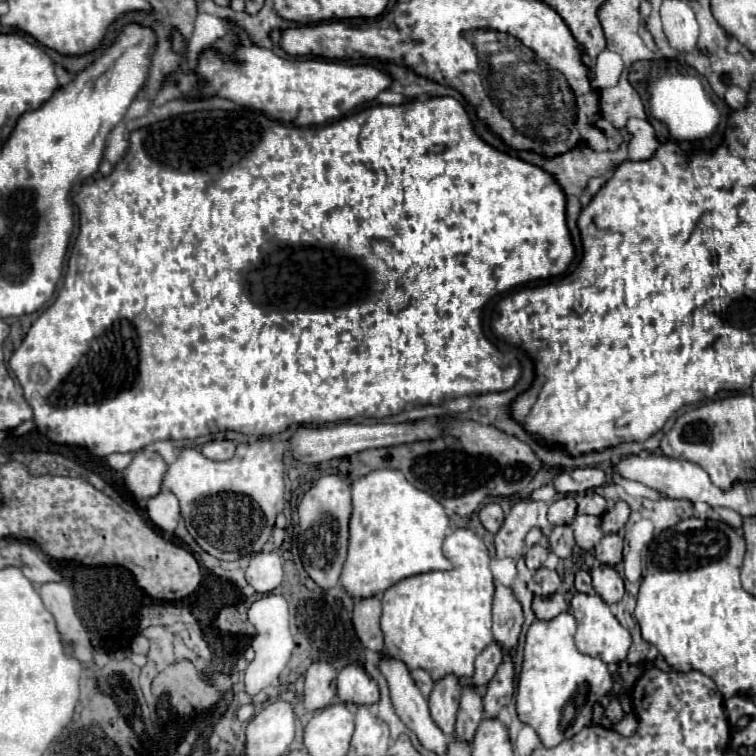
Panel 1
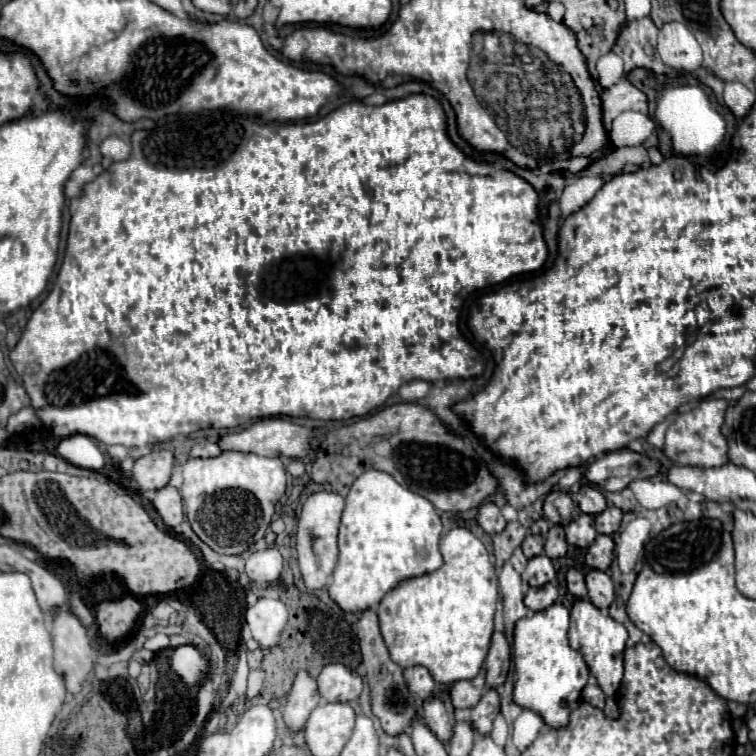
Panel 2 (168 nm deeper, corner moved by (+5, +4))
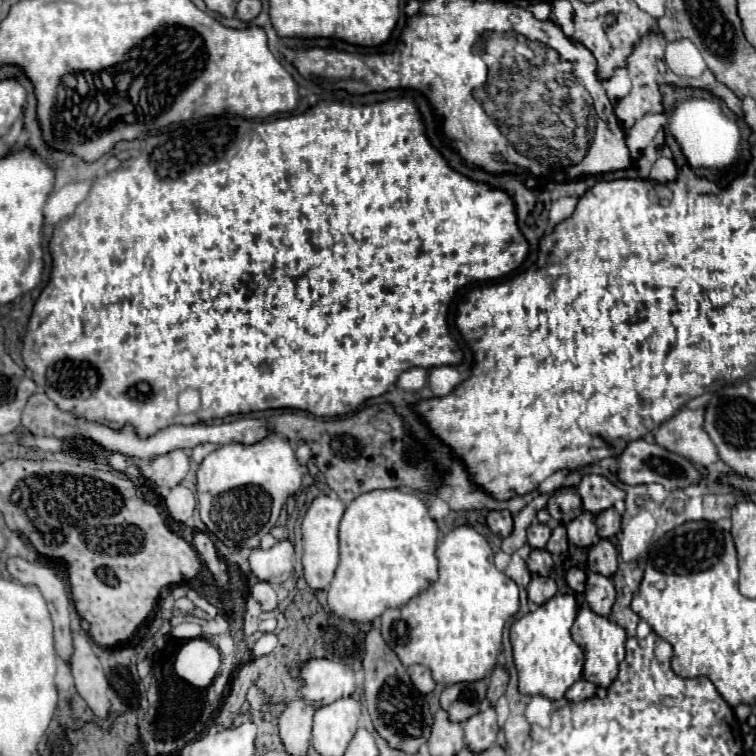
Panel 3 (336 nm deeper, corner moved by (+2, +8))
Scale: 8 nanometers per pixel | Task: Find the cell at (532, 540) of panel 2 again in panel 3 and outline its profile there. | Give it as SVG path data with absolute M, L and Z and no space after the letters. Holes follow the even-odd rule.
M533 521L531 527L527 529L527 543L533 549L543 549L547 545L549 537L551 537L551 527L549 525L543 525L539 521Z

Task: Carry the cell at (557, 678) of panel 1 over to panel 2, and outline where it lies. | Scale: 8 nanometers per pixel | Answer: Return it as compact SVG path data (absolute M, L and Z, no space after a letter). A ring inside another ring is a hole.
M556 603L552 609L544 609L544 613L520 619L514 627L514 701L524 709L540 713L554 729L568 725L568 715L578 707L580 691L590 677L582 655L568 645L568 621L570 611L562 603Z

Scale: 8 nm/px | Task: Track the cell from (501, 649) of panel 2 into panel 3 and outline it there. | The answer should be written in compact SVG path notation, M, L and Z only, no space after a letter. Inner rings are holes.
M497 665L489 677L489 691L487 691L487 699L491 705L497 703L497 699L505 693L507 689L507 683L509 683L509 671L501 665Z

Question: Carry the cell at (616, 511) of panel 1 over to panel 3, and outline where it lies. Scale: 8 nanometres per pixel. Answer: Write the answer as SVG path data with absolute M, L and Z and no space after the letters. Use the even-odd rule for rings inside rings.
M615 507L605 509L603 513L597 515L597 529L599 529L599 537L603 539L613 539L619 529L621 529L621 515L615 511Z

